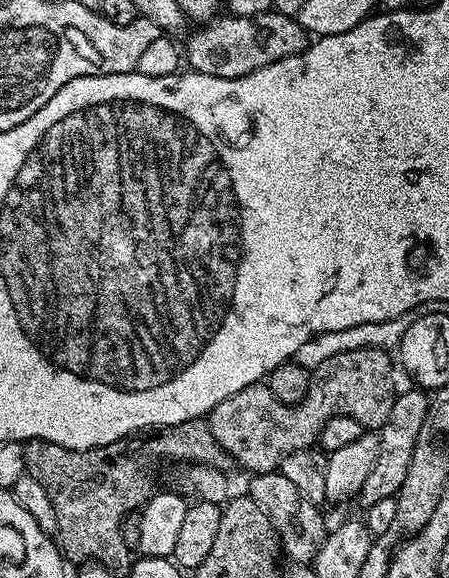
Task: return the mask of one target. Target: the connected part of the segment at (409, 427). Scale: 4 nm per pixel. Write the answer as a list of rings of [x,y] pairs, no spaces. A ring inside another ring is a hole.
[[[401,390],[396,396],[394,405],[390,409],[390,417],[386,417],[386,425],[381,427],[378,434],[380,448],[378,457],[374,461],[374,469],[370,477],[366,477],[366,485],[362,485],[358,496],[358,503],[364,509],[374,506],[378,501],[395,497],[400,492],[402,481],[406,481],[406,469],[410,469],[410,457],[414,453],[414,445],[418,441],[418,433],[422,429],[424,419],[428,415],[429,396],[423,390]]]

